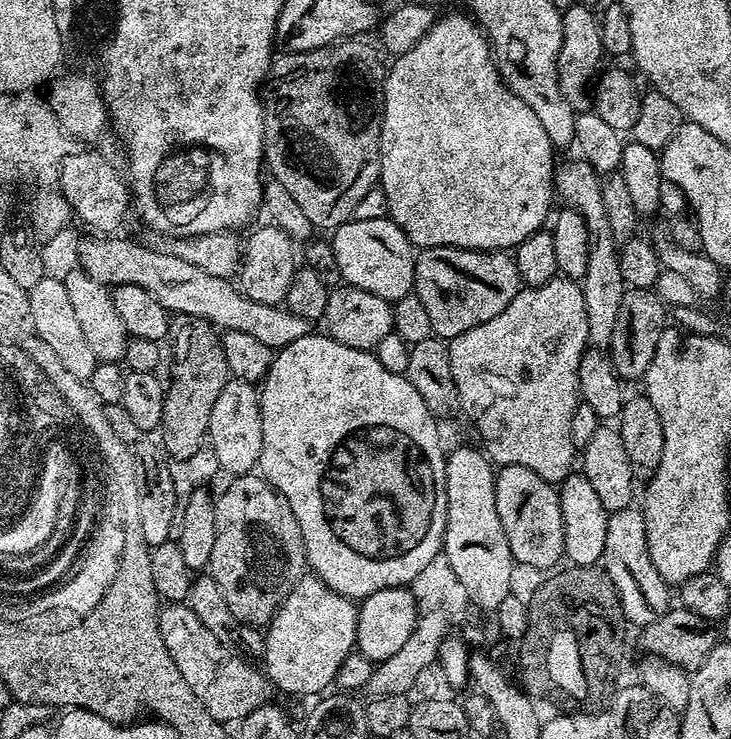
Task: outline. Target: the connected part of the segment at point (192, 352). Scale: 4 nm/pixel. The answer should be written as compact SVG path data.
M185 319L177 328L175 325L171 340L172 381L169 379L166 384L164 413L158 432L159 435L164 435L162 444L167 455L183 458L192 456L205 447L210 410L214 410L214 402L218 402L218 394L222 394L230 373L221 337L208 321Z

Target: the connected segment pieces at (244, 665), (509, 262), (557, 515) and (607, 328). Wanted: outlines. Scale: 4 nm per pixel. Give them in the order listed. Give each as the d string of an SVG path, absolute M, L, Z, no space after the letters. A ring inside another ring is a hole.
M168 602L160 609L160 629L162 642L174 658L174 666L182 678L190 685L190 690L198 694L198 702L215 720L221 722L239 722L245 720L254 710L273 699L274 689L265 673L255 663L249 662L236 652L230 651L198 619L198 614L184 602ZM258 668L258 669L256 669ZM260 671L260 672L259 672Z
M421 248L416 254L416 282L414 294L422 298L422 306L426 306L430 317L430 326L437 337L445 341L453 340L458 334L466 334L466 330L474 330L474 326L482 326L482 322L490 322L494 314L502 314L506 306L521 290L520 275L515 259L507 251L475 252L469 248Z
M501 465L495 478L495 510L506 534L513 561L530 568L557 567L565 555L564 519L559 491L526 466Z
M575 158L568 160L564 165L557 167L554 172L554 192L557 197L565 200L563 202L569 209L576 211L582 216L588 235L588 257L586 258L586 272L583 279L579 281L582 290L582 298L586 298L586 326L588 327L588 343L594 348L607 349L608 343L614 338L614 322L618 322L618 309L622 306L622 294L626 291L626 285L622 278L620 269L620 249L616 240L610 234L610 221L606 218L606 202L602 202L601 173L594 171L584 159Z

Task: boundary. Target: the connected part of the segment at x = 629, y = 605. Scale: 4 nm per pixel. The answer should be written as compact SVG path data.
M629 506L608 513L602 567L607 572L610 582L614 582L618 590L624 619L629 625L649 624L670 611L670 603L668 604L670 585L664 581L662 574L658 574L658 570L654 570L654 562L650 562L650 550L646 542L646 522L639 507Z

